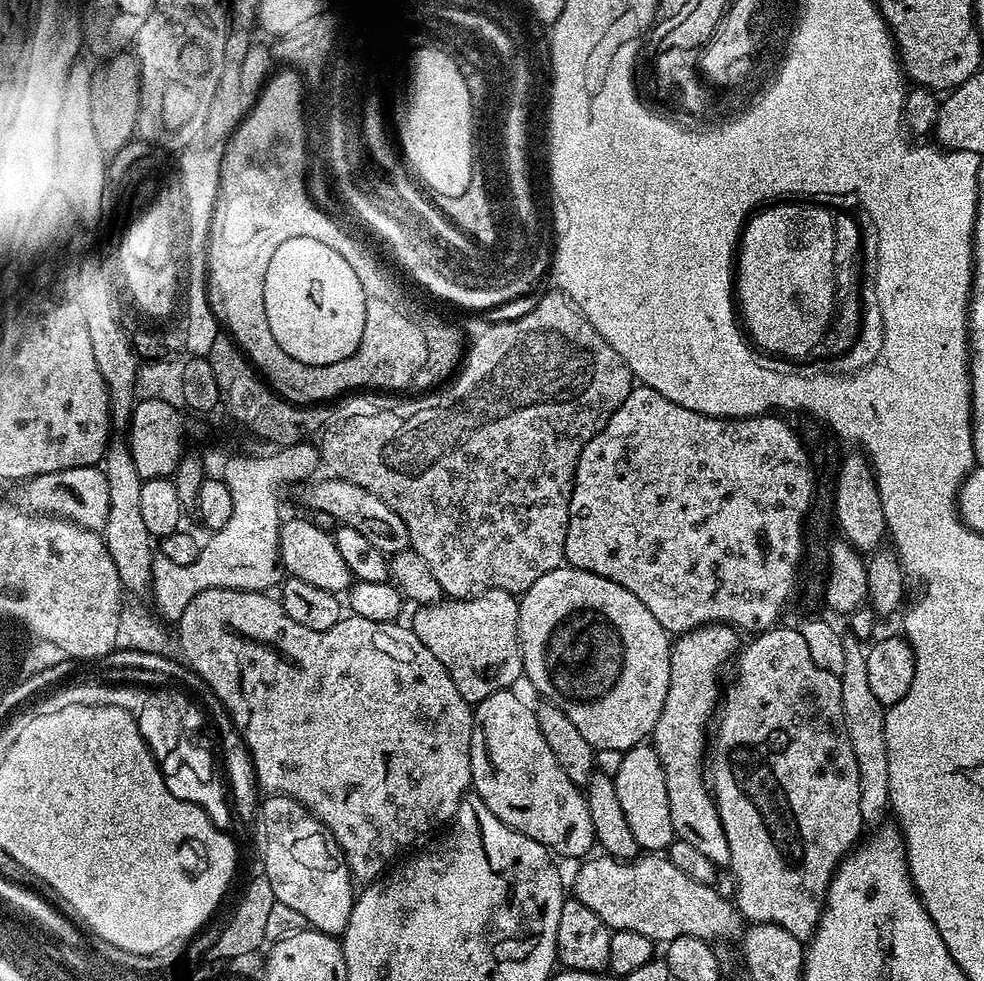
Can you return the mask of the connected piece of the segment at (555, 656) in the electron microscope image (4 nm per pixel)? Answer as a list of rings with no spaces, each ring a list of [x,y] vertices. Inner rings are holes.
[[[561,566],[550,570],[550,574],[542,574],[542,578],[534,582],[534,586],[524,591],[519,601],[518,626],[520,627],[520,653],[524,659],[524,676],[536,687],[540,698],[557,704],[566,714],[566,718],[570,718],[570,722],[578,726],[582,738],[586,738],[586,742],[590,742],[593,749],[605,748],[625,753],[634,745],[645,743],[652,735],[658,716],[662,714],[662,708],[666,706],[666,696],[670,690],[670,660],[674,640],[662,626],[662,622],[658,622],[658,618],[654,618],[654,614],[650,614],[650,610],[646,610],[646,606],[642,606],[642,602],[634,598],[634,594],[630,594],[630,590],[618,586],[618,582],[610,582],[610,578],[602,578],[593,572],[571,566]]]

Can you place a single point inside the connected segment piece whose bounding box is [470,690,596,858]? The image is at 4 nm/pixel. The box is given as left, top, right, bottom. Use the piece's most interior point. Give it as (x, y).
(513, 771)

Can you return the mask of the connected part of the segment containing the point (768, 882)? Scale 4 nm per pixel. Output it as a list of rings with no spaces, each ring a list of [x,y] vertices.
[[[777,626],[751,637],[738,654],[736,664],[736,685],[727,689],[718,712],[720,729],[715,729],[710,740],[710,788],[716,798],[716,809],[722,826],[726,830],[726,842],[730,842],[730,871],[736,875],[736,896],[734,903],[743,919],[754,924],[777,924],[801,942],[807,941],[820,924],[824,912],[828,887],[845,856],[861,843],[860,831],[866,828],[859,806],[858,763],[854,758],[854,747],[848,737],[844,721],[842,686],[840,677],[830,670],[822,670],[814,658],[810,658],[810,646],[802,638],[799,627]]]

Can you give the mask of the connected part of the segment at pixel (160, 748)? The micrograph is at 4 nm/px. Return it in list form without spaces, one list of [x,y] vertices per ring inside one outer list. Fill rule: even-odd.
[[[158,690],[148,697],[137,709],[134,715],[139,726],[139,732],[153,751],[157,763],[161,765],[167,790],[180,801],[196,803],[197,800],[210,800],[205,781],[195,776],[185,766],[185,758],[189,749],[194,746],[191,740],[202,726],[204,719],[201,707],[197,706],[180,690]]]

